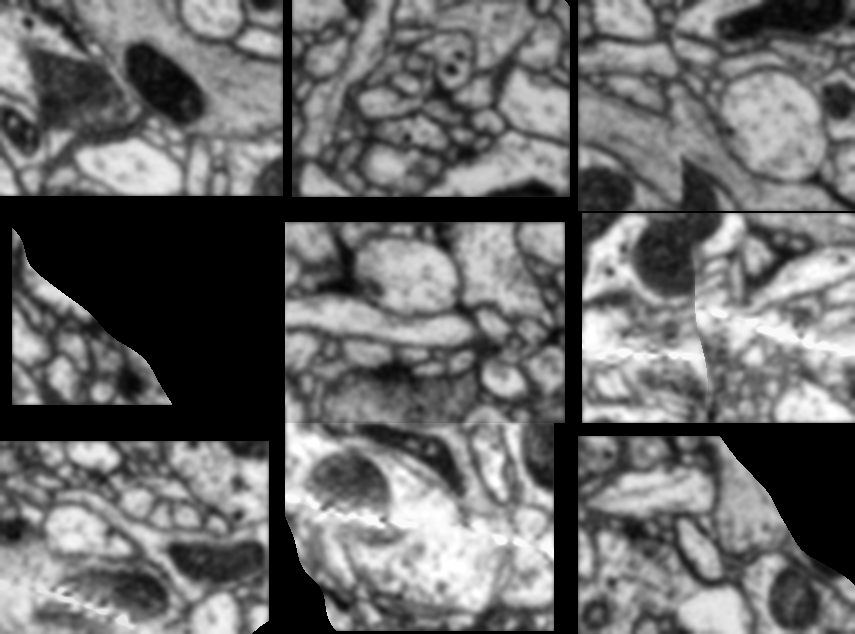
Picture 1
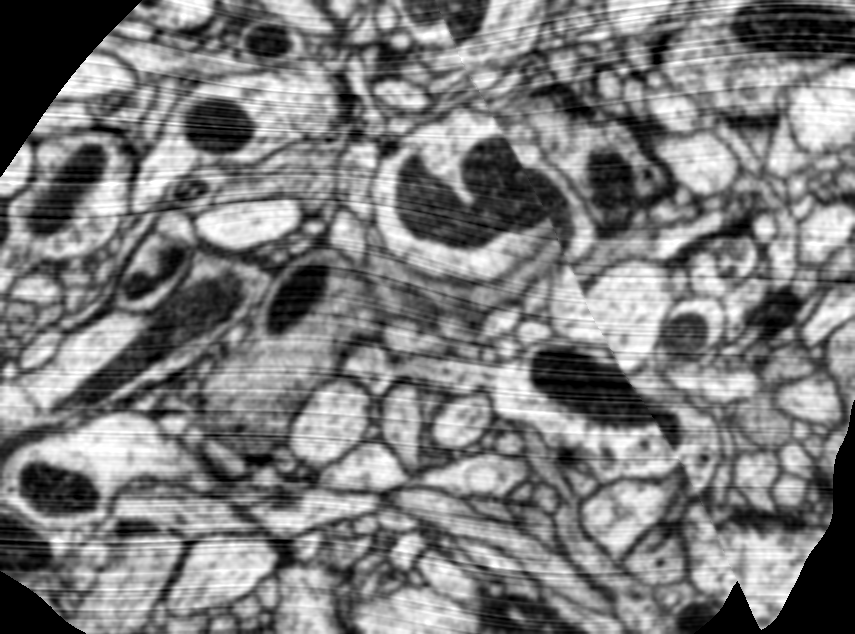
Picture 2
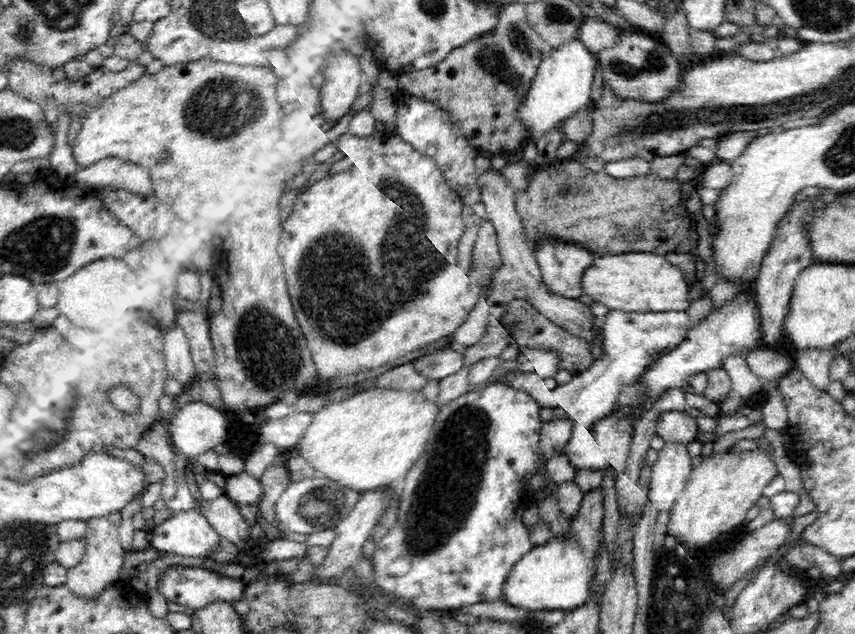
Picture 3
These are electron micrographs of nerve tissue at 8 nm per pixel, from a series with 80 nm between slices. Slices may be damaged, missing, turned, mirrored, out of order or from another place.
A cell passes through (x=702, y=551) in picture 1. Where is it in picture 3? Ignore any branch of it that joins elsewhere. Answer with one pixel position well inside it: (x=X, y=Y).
(x=195, y=588)

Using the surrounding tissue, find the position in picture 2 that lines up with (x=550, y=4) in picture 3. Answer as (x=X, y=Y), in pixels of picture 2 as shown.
(x=179, y=183)

